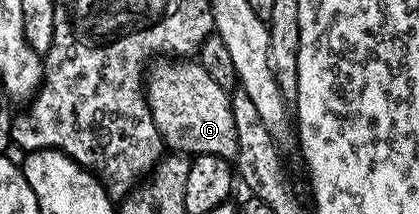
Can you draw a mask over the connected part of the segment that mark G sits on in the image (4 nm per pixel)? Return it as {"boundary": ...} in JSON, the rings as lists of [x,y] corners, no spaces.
{"boundary":[[[162,57],[149,64],[144,75],[146,104],[156,121],[163,144],[171,152],[187,157],[215,155],[231,161],[238,158],[236,121],[232,113],[231,92],[216,85],[197,61],[175,61]]]}

